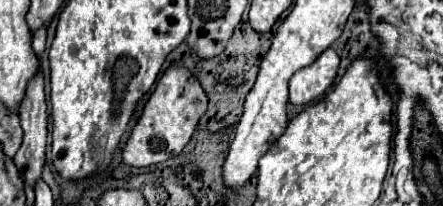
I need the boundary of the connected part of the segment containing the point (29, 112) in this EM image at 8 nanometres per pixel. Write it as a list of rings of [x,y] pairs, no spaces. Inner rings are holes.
[[[42,70],[28,82],[26,94],[18,108],[20,124],[24,130],[24,142],[16,152],[16,166],[24,170],[24,176],[30,186],[42,176],[44,150],[48,136],[48,112],[46,112],[46,92],[44,92],[44,74]]]

